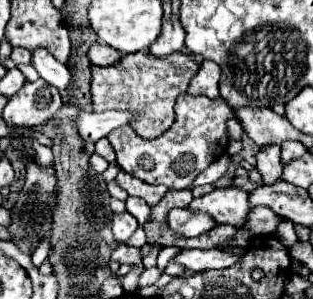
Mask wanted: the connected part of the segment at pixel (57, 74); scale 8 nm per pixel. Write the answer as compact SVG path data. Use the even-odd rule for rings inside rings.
M38 50L32 56L32 64L38 70L40 78L44 78L48 84L56 86L60 92L70 86L72 74L66 68L66 64L60 64L48 50Z

